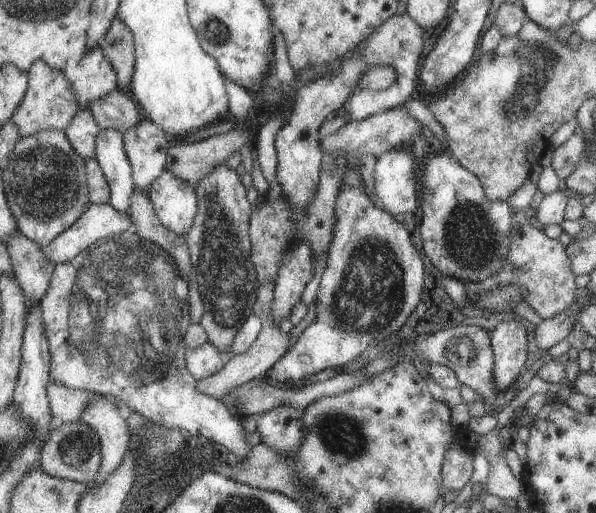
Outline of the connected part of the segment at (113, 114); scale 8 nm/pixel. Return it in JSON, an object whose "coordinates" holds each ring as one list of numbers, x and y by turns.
{"coordinates":[[118,87,93,100,89,110,94,114,100,130,113,129,121,134,141,119,141,112,129,93]]}

